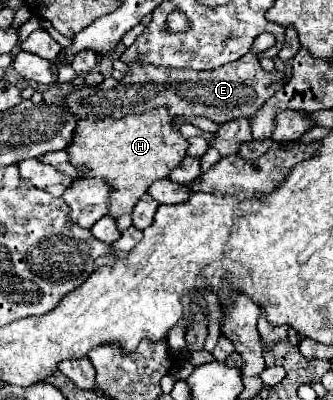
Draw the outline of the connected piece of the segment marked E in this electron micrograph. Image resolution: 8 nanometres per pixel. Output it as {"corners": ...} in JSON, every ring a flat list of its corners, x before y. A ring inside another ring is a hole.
{"corners":[[263,33,254,40,250,54,244,54,236,62,230,62,226,66,214,68,214,70,180,70,180,68,162,68,154,64,140,64,132,62,128,64,130,72,124,74,122,80,108,78,100,82,98,86,82,86,76,88,66,100,68,110,78,114,78,118,84,116,108,116,108,118,120,118,128,114,146,112,158,106,166,106,170,114,174,116,204,116,214,120,216,124,224,124,238,118,250,118,254,116,268,98,272,98,284,84,286,74,282,70,264,72,257,54,270,48,276,43,275,37,270,33]]}

